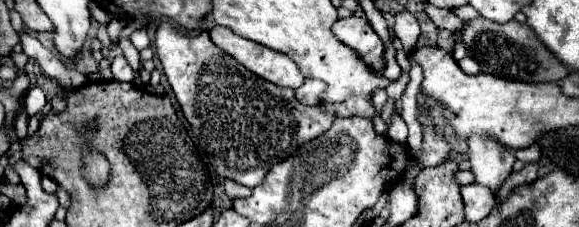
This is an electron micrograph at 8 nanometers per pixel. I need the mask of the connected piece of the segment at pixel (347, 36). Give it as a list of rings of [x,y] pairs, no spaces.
[[[349,16],[345,20],[337,20],[331,28],[331,32],[349,48],[355,48],[357,56],[373,70],[379,72],[385,62],[383,62],[383,42],[381,38],[373,32],[371,24],[363,18]]]

